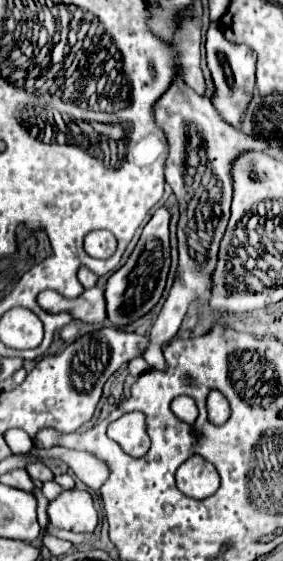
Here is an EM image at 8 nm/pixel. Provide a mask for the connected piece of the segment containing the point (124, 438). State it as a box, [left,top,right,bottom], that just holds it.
[108,412,150,458]

